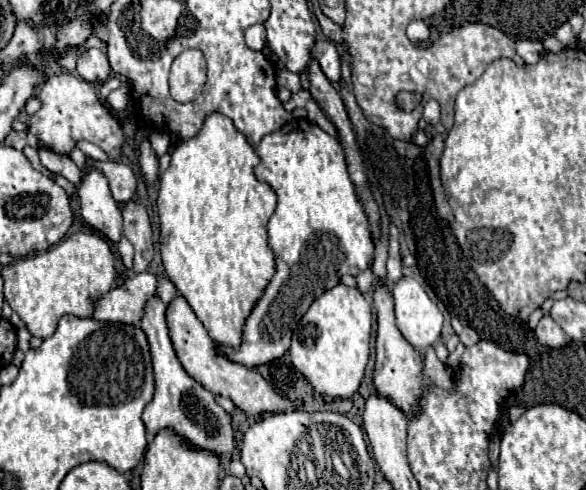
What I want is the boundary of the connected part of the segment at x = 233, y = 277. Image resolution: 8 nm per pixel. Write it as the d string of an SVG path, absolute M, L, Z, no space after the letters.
M212 113L196 137L182 141L174 149L172 163L160 175L158 183L160 253L166 275L218 345L240 345L244 321L276 273L276 261L266 233L268 219L276 209L276 193L270 185L256 181L254 165L258 161L258 155L246 137L234 129L232 121L220 113Z

